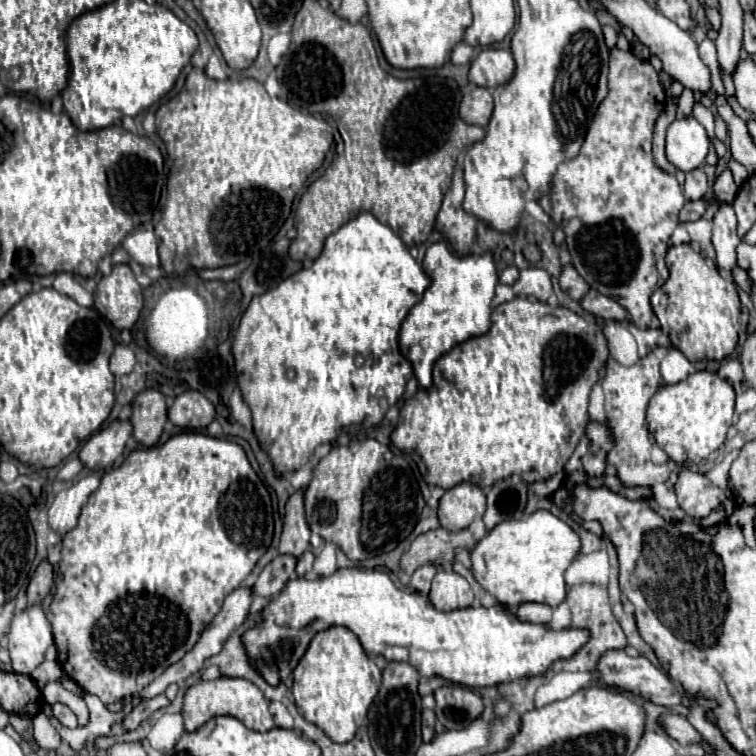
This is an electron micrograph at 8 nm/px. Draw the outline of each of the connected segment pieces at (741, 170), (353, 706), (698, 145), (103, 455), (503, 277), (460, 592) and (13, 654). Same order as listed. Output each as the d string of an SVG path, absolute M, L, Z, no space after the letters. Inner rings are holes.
M730 158L728 168L730 168L730 170L732 170L732 174L734 174L734 182L736 182L738 186L742 186L742 184L746 182L746 178L748 178L748 170L746 170L740 162L736 162L734 158Z
M332 626L312 638L304 658L298 662L292 696L300 714L308 722L322 728L330 740L346 742L354 738L356 730L366 720L380 682L382 672L374 660L366 656L358 636L344 626Z
M694 118L674 120L666 134L666 158L682 172L698 168L708 154L708 134Z
M114 420L108 428L92 434L80 450L80 462L90 470L102 470L110 466L124 450L126 440L132 436L132 424L128 420Z
M506 266L506 268L500 272L498 280L500 280L500 284L512 286L512 284L518 280L518 276L520 276L520 270L518 270L516 266Z
M438 570L432 580L430 602L438 610L458 610L468 608L474 602L472 588L454 570Z
M40 606L26 608L12 618L8 650L16 674L30 676L44 662L44 654L52 644L52 628Z

